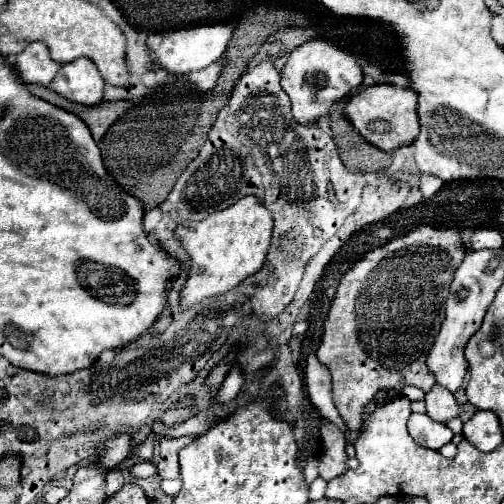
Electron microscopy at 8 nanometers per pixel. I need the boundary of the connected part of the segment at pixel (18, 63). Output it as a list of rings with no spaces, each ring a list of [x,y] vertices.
[[[31,42],[27,48],[11,58],[15,70],[23,78],[23,82],[35,82],[41,86],[51,86],[63,64],[51,60],[49,46],[45,42]]]

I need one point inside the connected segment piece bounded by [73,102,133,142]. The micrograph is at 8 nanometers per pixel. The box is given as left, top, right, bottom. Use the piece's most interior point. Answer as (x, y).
(99, 119)

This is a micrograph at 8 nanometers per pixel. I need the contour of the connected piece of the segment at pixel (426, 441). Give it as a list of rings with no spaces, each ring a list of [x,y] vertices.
[[[411,414],[409,434],[419,446],[431,450],[439,450],[441,446],[449,444],[453,438],[453,432],[445,424],[431,420],[427,414]]]

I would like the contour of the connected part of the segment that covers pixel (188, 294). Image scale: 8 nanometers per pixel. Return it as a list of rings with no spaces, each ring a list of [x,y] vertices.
[[[243,196],[233,206],[225,208],[221,212],[215,212],[213,216],[207,216],[201,222],[181,222],[175,228],[175,238],[177,238],[181,248],[191,258],[191,270],[189,270],[187,282],[185,282],[185,286],[183,286],[181,294],[179,294],[181,296],[181,300],[179,300],[181,308],[187,310],[193,304],[203,302],[205,298],[213,298],[213,296],[225,294],[225,292],[237,288],[247,276],[253,276],[263,266],[263,260],[267,256],[271,230],[273,230],[273,218],[269,216],[269,210],[261,204],[261,200],[255,198],[255,196]]]

